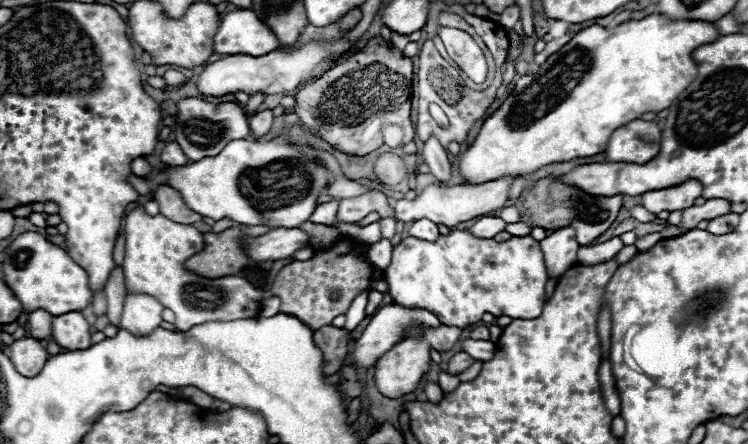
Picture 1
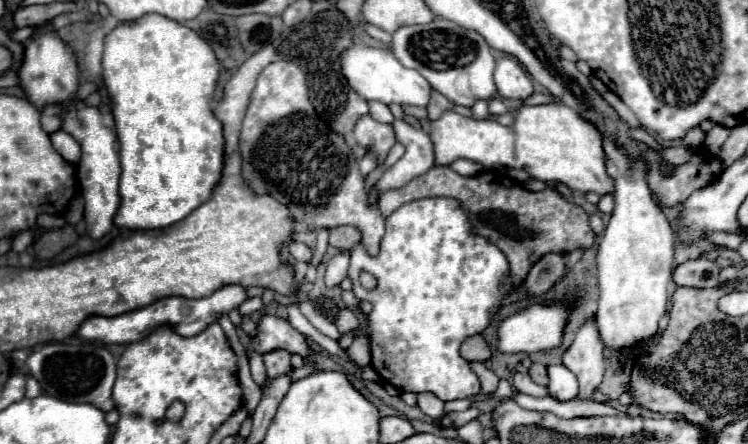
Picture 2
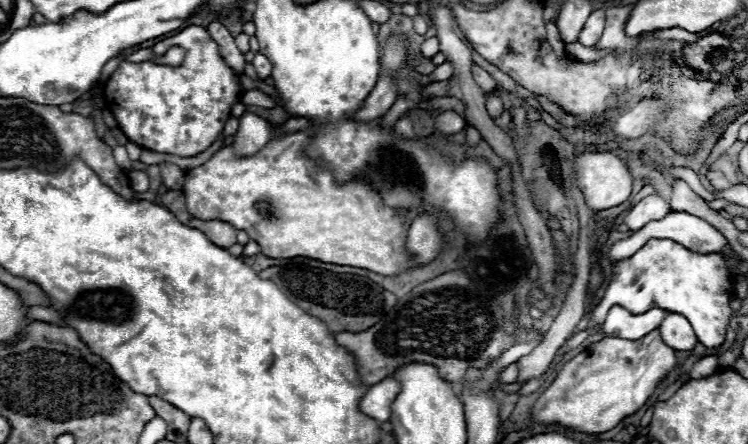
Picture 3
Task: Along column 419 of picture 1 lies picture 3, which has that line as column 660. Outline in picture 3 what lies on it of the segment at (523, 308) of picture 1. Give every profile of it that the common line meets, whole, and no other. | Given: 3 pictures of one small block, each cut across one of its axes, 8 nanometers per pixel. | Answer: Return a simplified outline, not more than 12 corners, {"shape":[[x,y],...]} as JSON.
{"shape":[[648,240],[614,262],[604,300],[662,308],[722,346],[732,280],[720,254]]}

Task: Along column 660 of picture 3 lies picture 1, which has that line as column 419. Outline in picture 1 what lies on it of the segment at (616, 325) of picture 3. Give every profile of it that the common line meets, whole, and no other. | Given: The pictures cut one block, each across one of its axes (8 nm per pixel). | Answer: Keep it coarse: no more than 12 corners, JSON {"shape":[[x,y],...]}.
{"shape":[[380,308],[354,342],[352,366],[370,368],[410,322],[440,326],[422,308]]}

